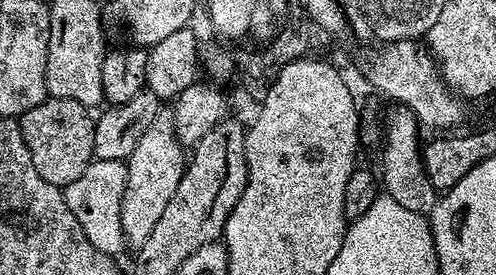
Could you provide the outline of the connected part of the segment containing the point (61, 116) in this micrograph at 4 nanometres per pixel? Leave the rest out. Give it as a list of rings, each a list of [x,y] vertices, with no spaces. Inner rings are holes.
[[[46,97],[43,104],[35,104],[31,112],[21,115],[19,121],[27,152],[31,152],[31,160],[47,184],[62,188],[69,186],[79,180],[94,161],[95,118],[89,114],[92,114],[90,107],[79,104],[79,100]]]

